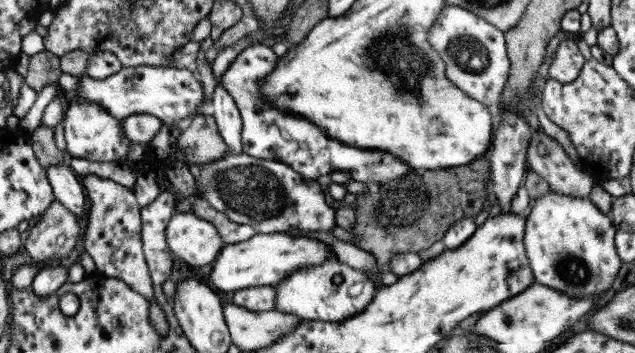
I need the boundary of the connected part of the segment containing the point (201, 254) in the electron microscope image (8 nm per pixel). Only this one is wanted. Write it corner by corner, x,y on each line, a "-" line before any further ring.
192,211
172,214
165,237
175,255
195,268
216,261
224,247
214,224

